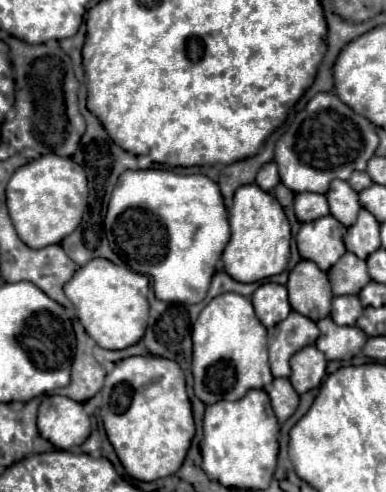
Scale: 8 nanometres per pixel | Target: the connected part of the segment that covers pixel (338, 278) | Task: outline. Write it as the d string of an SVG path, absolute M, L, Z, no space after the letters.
M346 252L330 270L328 278L332 284L334 296L344 296L344 294L358 294L366 282L370 282L368 270L366 270L366 260L360 260L356 254Z

